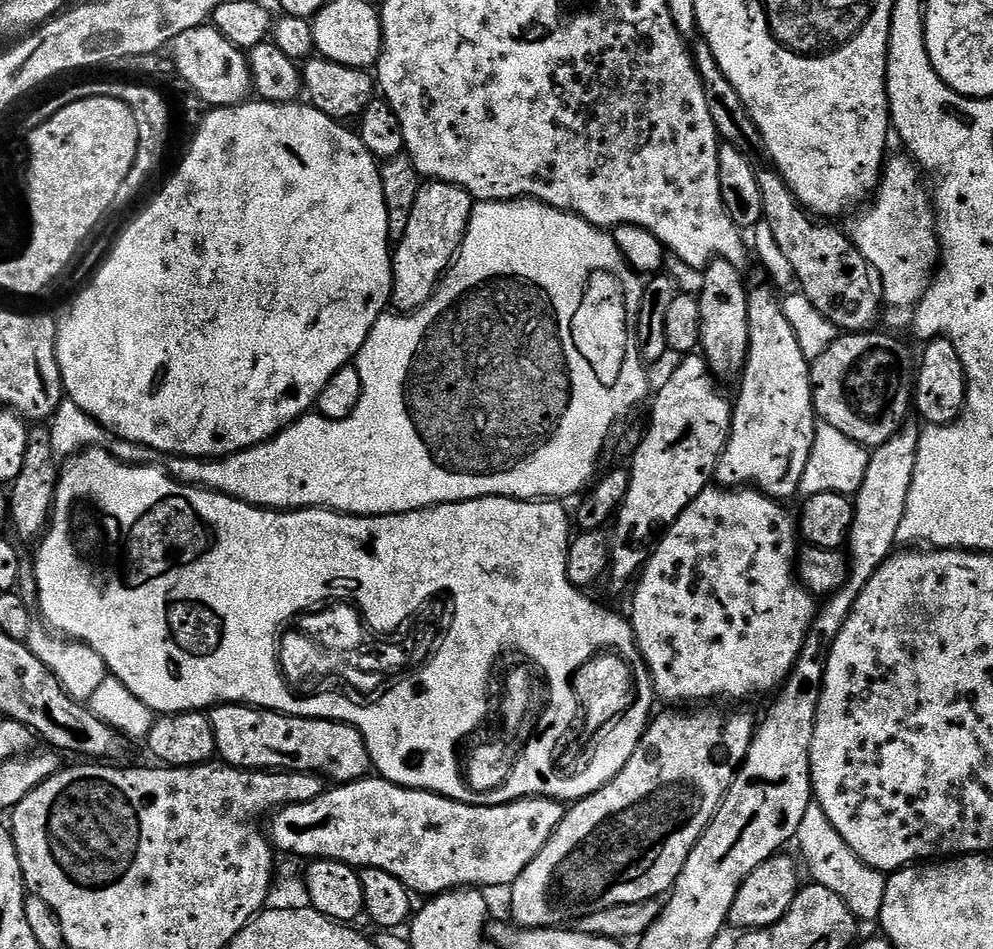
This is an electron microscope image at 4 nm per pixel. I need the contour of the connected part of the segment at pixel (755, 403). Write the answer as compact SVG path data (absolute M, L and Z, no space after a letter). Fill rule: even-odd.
M767 283L764 284L748 288L748 359L739 377L740 393L736 400L734 396L732 429L724 453L716 464L714 480L717 485L726 488L747 486L764 492L773 500L788 502L792 495L795 497L800 491L802 470L806 470L806 462L810 462L818 417L812 401L810 361L802 354L802 346L798 346L794 326L786 322L786 314L778 296L776 300L777 293Z

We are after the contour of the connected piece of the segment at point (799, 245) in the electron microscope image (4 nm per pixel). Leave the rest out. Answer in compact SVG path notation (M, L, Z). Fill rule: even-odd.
M702 38L697 39L696 48L694 44L694 59L706 90L706 106L710 106L710 118L714 118L716 134L723 143L734 146L738 154L745 156L746 162L754 166L758 191L762 194L763 223L770 226L782 255L790 261L799 291L810 298L810 302L814 302L814 307L822 310L826 318L830 318L837 330L851 334L875 329L882 309L882 297L874 273L866 258L862 258L860 251L852 245L851 235L847 231L839 232L832 225L835 223L813 216L789 190L787 182L780 177L775 164L768 157L762 134L758 126L754 126L742 98L738 98L738 90L730 86L710 46Z

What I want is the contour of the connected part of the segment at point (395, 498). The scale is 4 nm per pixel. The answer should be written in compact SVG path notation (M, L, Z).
M527 198L477 203L470 214L460 251L431 298L415 312L381 316L370 330L354 361L362 378L362 394L358 406L345 420L327 420L319 414L305 414L266 443L233 456L218 460L193 460L191 456L168 458L163 461L162 467L173 480L182 484L209 488L212 492L221 492L235 500L253 504L255 508L327 508L329 512L342 512L350 516L393 516L399 512L419 512L422 508L437 504L461 504L464 500L487 496L505 496L521 502L548 502L560 498L556 496L575 497L583 493L589 481L597 475L596 463L604 452L604 443L612 427L623 416L630 415L648 392L648 376L644 373L646 364L640 358L640 349L634 346L630 312L628 316L624 288L620 285L620 268L624 267L624 258L612 232L594 227L573 212L562 212L540 200Z

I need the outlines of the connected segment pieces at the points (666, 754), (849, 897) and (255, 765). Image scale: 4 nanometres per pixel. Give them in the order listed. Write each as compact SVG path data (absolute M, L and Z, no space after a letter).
M704 706L699 710L664 710L668 712L662 713L661 716L653 715L648 727L644 729L634 754L630 754L630 762L626 762L626 766L622 766L622 770L618 770L618 774L609 784L602 786L594 794L575 801L565 811L562 822L556 827L554 834L546 842L546 846L542 846L542 850L534 858L534 862L530 862L530 866L526 866L526 870L522 870L520 877L510 885L513 916L511 919L519 927L559 928L568 926L579 917L589 916L598 910L610 910L610 906L630 906L630 902L660 900L665 894L671 892L678 874L682 874L682 866L686 866L686 858L690 858L690 850L694 850L694 846L700 841L700 836L712 820L716 807L723 802L724 795L728 793L728 787L731 786L732 779L736 777L740 763L744 761L750 750L754 731L754 719L752 720L751 714L732 712L727 716L726 713L715 712L712 708L715 707Z
M814 802L806 810L796 831L795 843L813 883L822 885L831 893L838 895L857 919L864 921L879 919L887 884L885 875L858 859L846 842L842 841L838 830L830 826L830 818L826 818L820 804Z
M217 704L211 709L210 719L214 730L214 742L219 759L226 764L233 764L235 768L250 768L253 770L275 770L278 772L314 772L317 776L328 782L335 782L337 785L352 784L356 780L365 779L373 771L372 759L368 748L360 736L360 731L349 724L341 724L339 720L315 720L309 716L287 716L284 712L270 712L263 708L253 708L242 704Z

